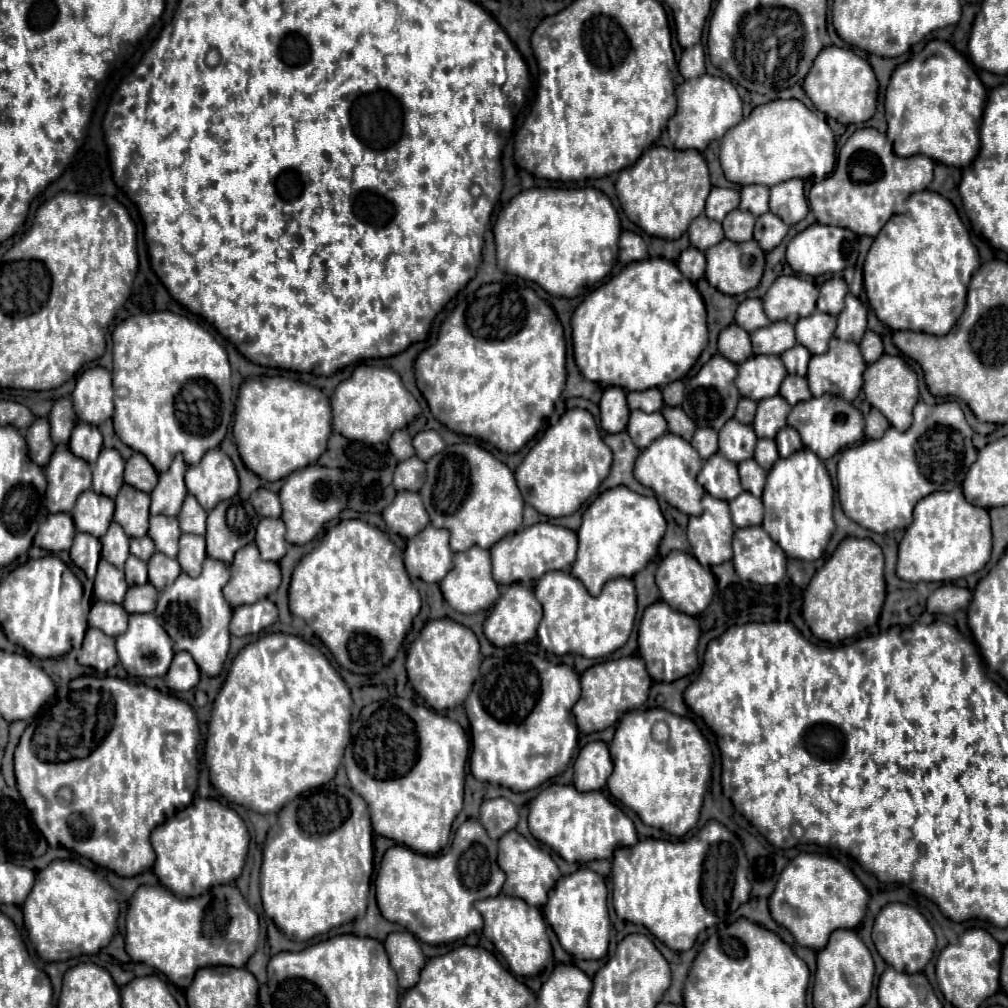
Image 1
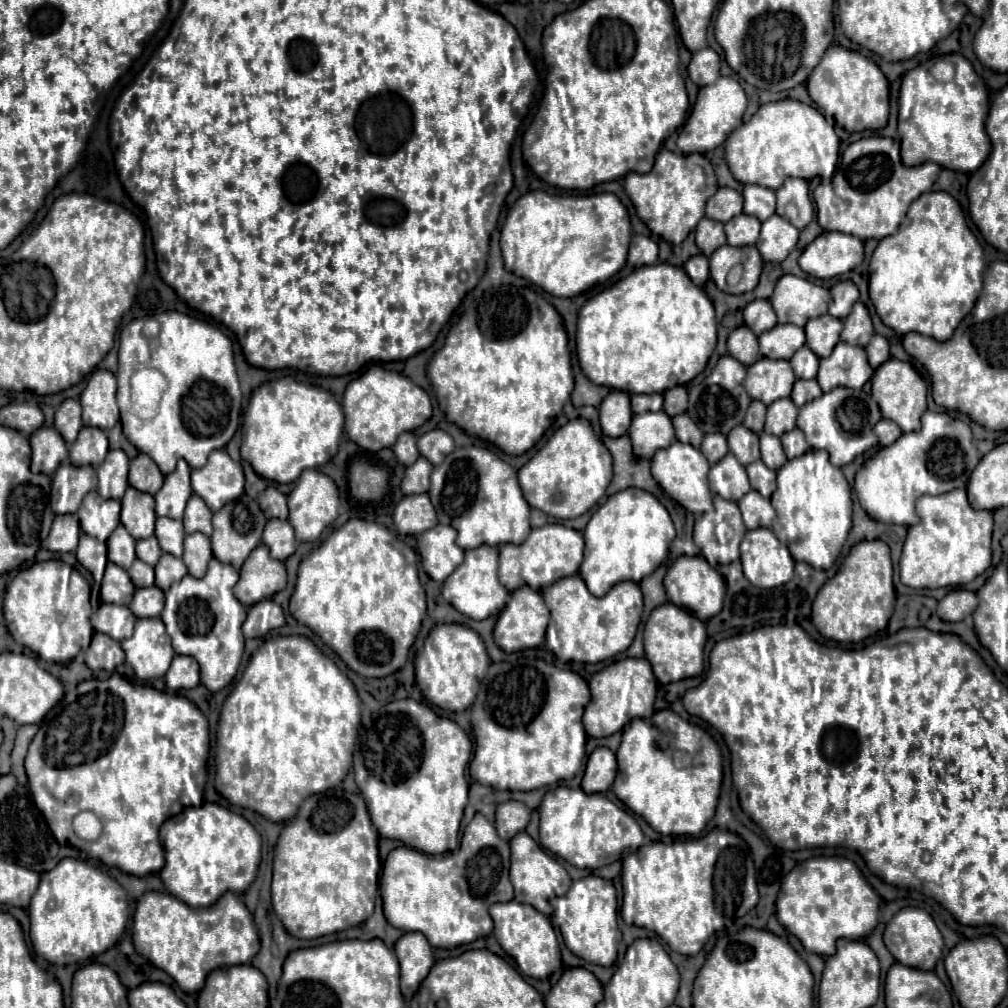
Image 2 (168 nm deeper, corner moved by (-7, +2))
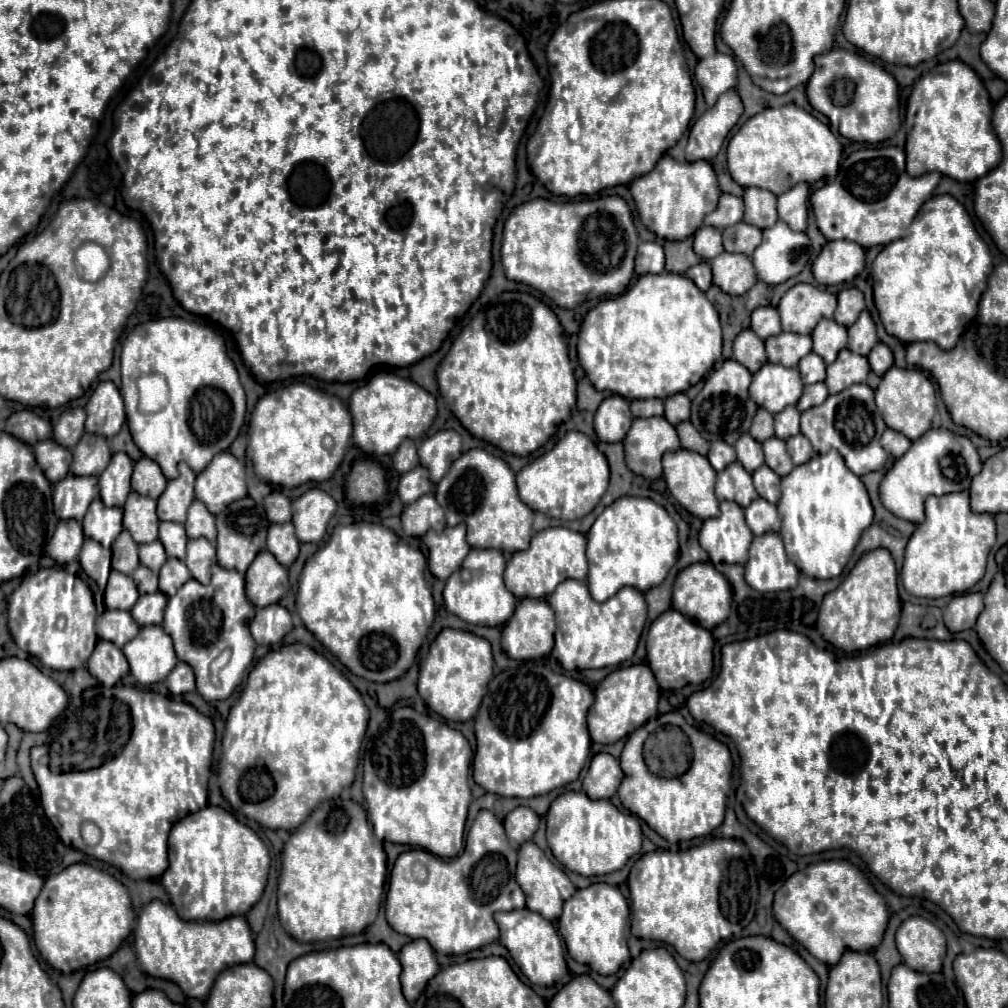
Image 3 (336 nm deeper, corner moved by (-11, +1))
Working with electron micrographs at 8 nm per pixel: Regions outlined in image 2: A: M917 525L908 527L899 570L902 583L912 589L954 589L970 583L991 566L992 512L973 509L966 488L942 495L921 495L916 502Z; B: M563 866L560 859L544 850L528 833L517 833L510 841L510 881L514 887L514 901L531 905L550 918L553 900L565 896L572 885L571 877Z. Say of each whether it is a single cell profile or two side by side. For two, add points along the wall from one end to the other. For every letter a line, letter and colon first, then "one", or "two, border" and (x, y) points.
A: one
B: one

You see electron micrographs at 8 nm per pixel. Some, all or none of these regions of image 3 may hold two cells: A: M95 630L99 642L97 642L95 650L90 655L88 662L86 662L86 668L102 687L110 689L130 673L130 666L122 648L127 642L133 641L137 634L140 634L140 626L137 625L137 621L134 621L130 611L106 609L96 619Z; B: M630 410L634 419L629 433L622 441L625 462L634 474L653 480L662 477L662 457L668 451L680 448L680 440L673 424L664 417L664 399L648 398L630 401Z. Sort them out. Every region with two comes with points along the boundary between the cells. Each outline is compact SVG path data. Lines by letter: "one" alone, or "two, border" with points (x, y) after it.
A: two, border (99, 639), (108, 639), (121, 649)
B: two, border (663, 416), (648, 417), (634, 418)

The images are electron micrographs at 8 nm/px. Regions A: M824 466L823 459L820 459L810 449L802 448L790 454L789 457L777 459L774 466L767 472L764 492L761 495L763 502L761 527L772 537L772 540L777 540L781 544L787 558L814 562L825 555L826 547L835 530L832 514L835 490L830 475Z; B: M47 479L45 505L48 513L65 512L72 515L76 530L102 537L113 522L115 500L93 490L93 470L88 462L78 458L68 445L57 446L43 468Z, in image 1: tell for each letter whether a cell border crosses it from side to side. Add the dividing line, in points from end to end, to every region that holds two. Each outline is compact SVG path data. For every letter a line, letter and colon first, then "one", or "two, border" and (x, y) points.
A: one
B: two, border (92, 488), (87, 488), (75, 500), (71, 511)

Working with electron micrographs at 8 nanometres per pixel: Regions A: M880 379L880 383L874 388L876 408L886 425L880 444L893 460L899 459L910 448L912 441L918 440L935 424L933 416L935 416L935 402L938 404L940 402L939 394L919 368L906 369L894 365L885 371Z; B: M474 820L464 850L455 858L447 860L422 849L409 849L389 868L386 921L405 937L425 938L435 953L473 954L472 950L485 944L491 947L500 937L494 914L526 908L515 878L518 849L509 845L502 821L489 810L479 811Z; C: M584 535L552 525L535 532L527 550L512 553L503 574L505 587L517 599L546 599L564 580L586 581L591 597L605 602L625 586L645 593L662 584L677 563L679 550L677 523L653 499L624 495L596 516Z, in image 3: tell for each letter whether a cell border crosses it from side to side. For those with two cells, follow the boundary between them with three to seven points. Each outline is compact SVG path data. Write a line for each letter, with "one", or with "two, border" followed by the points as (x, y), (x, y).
A: two, border (886, 427), (896, 429), (912, 440)
B: one
C: two, border (586, 535), (585, 556), (588, 564), (586, 580)

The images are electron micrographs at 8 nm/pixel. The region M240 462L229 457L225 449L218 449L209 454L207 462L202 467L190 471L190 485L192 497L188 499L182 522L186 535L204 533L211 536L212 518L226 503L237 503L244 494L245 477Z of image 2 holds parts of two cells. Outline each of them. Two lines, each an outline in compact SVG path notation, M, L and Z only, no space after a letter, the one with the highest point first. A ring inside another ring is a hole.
M225 449L209 454L202 467L190 471L190 485L195 494L214 514L226 503L237 503L244 494L245 477L240 462L229 457Z
M192 494L192 497L186 503L184 516L182 518L186 535L204 533L207 536L211 536L213 532L213 514L201 497Z

